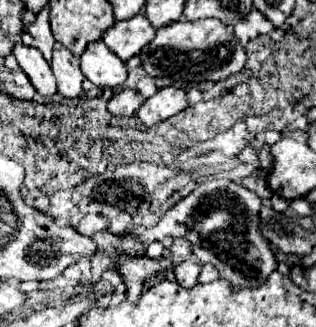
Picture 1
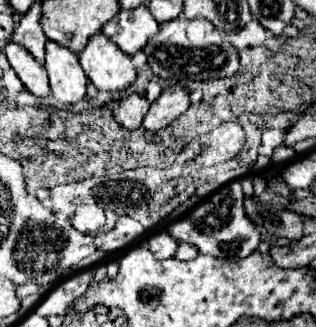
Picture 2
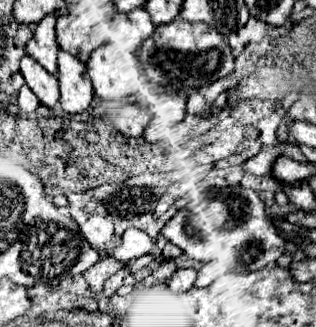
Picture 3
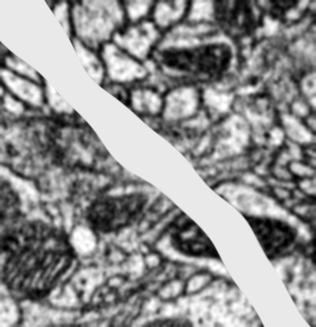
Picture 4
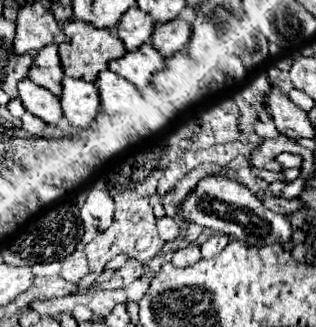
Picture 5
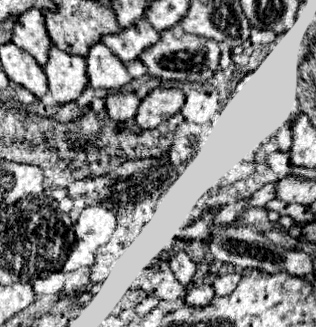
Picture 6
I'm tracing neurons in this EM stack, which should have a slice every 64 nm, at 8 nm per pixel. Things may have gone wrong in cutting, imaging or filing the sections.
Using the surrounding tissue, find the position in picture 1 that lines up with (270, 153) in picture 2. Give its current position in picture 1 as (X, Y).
(278, 150)

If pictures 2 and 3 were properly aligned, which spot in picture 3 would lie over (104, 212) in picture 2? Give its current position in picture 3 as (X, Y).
(112, 222)

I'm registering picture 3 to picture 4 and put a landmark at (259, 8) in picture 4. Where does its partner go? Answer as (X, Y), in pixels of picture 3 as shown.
(247, 15)

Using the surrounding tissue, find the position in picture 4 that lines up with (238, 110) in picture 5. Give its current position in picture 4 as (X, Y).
(247, 127)

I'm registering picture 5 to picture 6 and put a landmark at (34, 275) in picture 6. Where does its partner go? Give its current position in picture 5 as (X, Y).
(40, 260)

